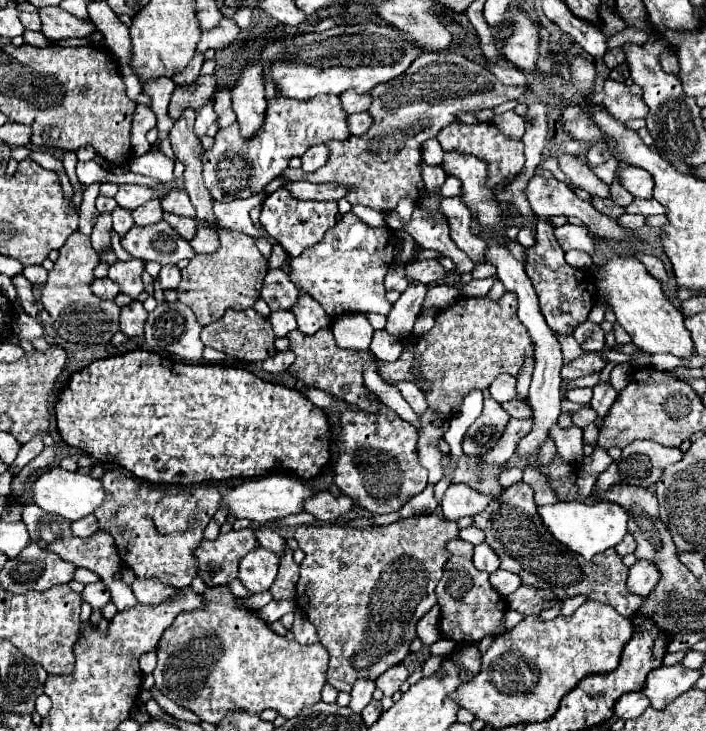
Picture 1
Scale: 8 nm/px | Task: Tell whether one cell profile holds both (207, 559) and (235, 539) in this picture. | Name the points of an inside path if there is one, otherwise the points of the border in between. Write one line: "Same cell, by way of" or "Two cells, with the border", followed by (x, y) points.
Same cell, by way of (213, 556)

